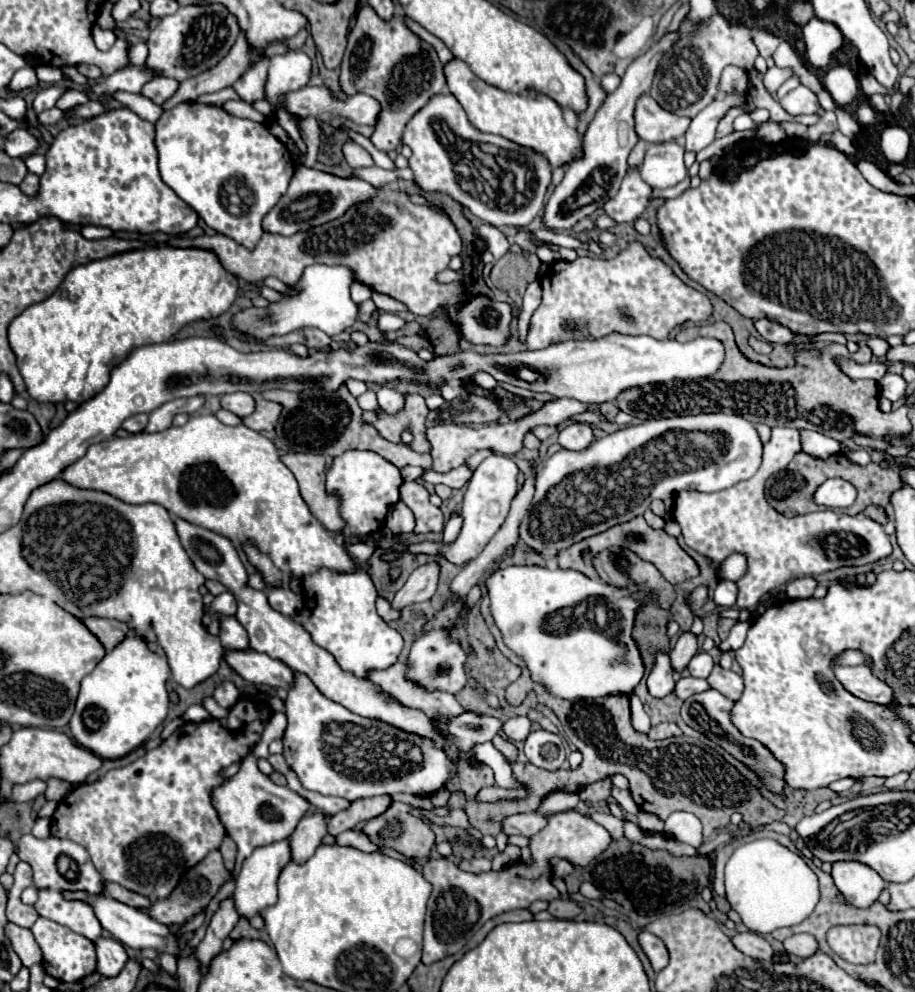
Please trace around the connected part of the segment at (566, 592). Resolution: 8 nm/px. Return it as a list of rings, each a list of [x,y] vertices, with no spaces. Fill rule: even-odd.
[[[542,566],[496,568],[494,572],[490,572],[486,576],[484,588],[490,596],[490,614],[494,618],[496,628],[500,630],[502,642],[518,658],[524,660],[532,682],[542,684],[550,696],[556,696],[556,698],[562,698],[562,700],[590,700],[590,698],[602,698],[602,696],[610,696],[610,694],[614,694],[614,696],[616,694],[632,694],[634,688],[640,684],[646,668],[644,668],[640,650],[638,650],[638,646],[632,638],[634,616],[636,616],[638,608],[642,606],[642,600],[634,598],[634,594],[632,594],[632,592],[638,592],[638,590],[630,590],[630,586],[628,586],[628,588],[622,588],[622,592],[618,594],[616,586],[606,584],[600,578],[588,578],[582,572],[572,570],[572,568],[550,570],[550,568],[542,568]],[[598,592],[608,602],[610,610],[620,612],[620,634],[618,636],[606,636],[590,624],[576,624],[572,628],[564,628],[564,634],[548,632],[544,628],[544,624],[550,616],[554,616],[556,612],[560,612],[564,608],[574,608],[580,602],[584,602],[586,598],[598,596]]]

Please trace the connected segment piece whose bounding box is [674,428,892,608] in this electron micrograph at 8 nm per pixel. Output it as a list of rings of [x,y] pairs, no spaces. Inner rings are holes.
[[[772,428],[772,438],[770,442],[764,444],[762,464],[752,478],[712,494],[684,490],[676,496],[674,520],[680,524],[682,536],[690,548],[714,560],[714,566],[718,566],[732,552],[740,552],[748,558],[748,572],[736,582],[738,608],[750,608],[758,604],[758,600],[766,592],[786,584],[792,578],[818,576],[842,566],[864,566],[892,554],[892,544],[882,524],[874,522],[866,514],[846,516],[836,514],[832,510],[824,510],[786,518],[766,502],[764,498],[766,480],[774,472],[788,466],[796,452],[800,452],[798,430]],[[832,534],[840,534],[840,538],[836,538],[838,546],[836,548],[832,546],[832,552],[828,556],[824,540]]]

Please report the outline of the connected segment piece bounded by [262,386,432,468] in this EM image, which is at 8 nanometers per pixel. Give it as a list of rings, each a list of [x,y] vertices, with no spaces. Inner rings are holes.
[[[342,386],[336,392],[326,392],[322,388],[312,388],[304,392],[288,392],[288,390],[264,390],[262,398],[278,402],[282,406],[282,414],[278,418],[276,426],[276,436],[278,440],[288,446],[294,452],[312,452],[312,454],[326,454],[326,456],[336,456],[342,454],[344,450],[356,448],[356,450],[372,450],[384,456],[388,462],[394,466],[402,468],[406,464],[410,466],[422,466],[422,468],[432,468],[432,456],[430,454],[420,454],[414,452],[406,446],[392,444],[378,436],[378,432],[362,422],[362,408],[358,406],[356,398],[348,392],[346,386]],[[282,420],[284,420],[284,434],[282,434]]]

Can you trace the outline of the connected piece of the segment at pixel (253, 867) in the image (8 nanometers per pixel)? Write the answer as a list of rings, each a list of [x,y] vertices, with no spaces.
[[[288,840],[274,842],[272,846],[260,846],[252,852],[250,858],[244,860],[242,870],[236,878],[234,894],[232,894],[234,908],[236,908],[240,918],[250,920],[250,918],[262,914],[264,908],[268,908],[276,902],[276,880],[278,880],[278,876],[286,864],[288,864]]]

